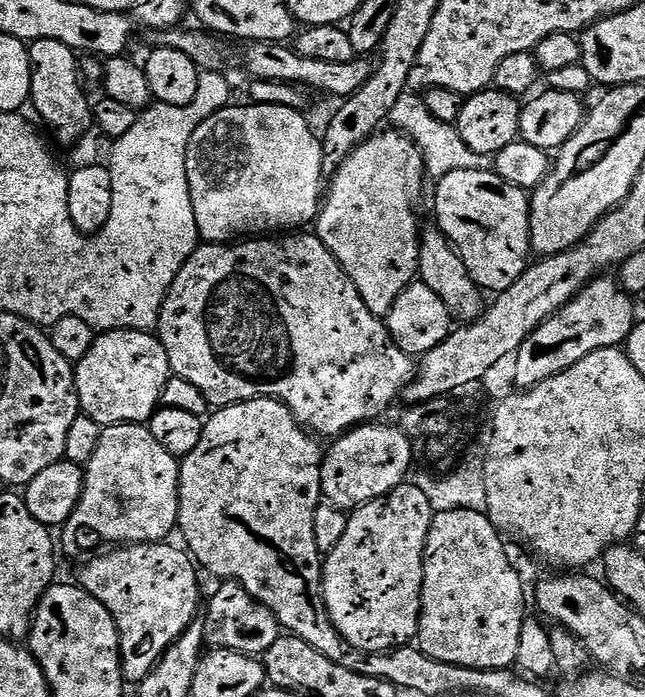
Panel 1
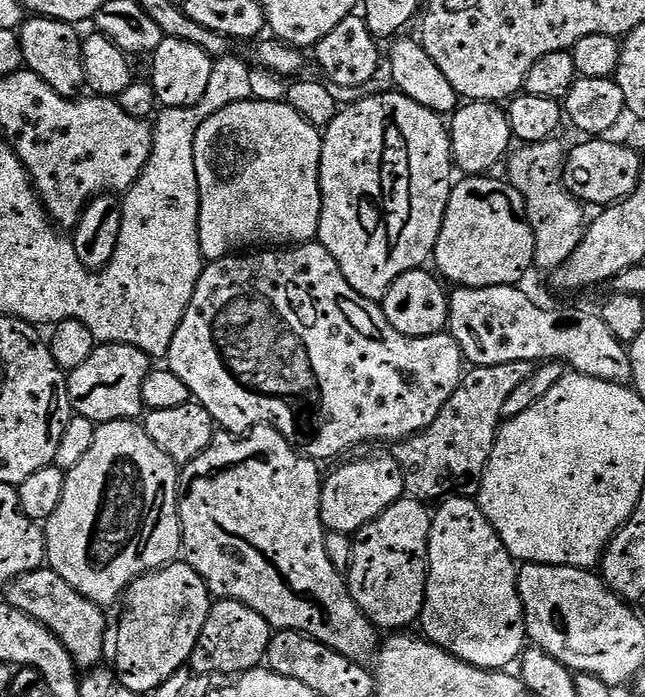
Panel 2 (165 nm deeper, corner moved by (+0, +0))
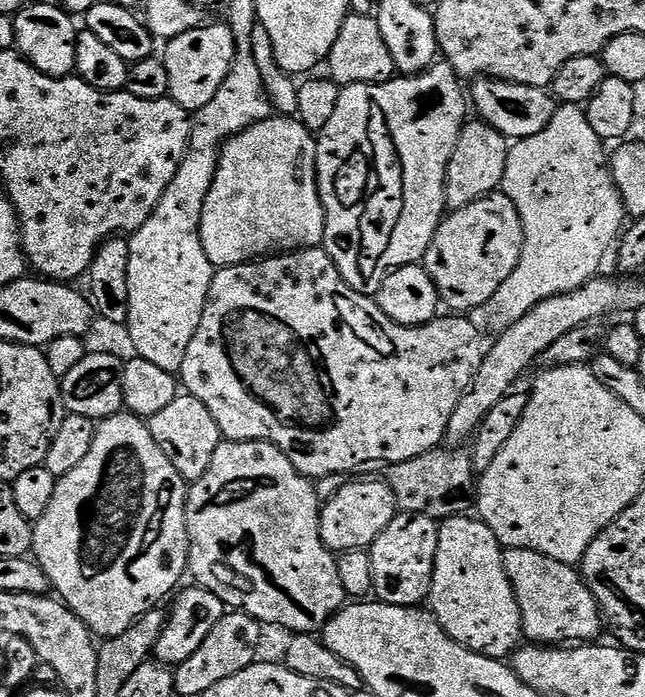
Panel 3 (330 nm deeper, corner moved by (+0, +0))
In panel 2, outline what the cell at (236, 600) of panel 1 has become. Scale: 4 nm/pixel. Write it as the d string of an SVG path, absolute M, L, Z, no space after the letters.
M217 599L206 618L206 626L202 626L202 634L198 634L198 642L190 661L191 671L195 675L209 678L215 677L215 672L220 676L235 677L249 672L251 668L261 667L268 655L273 631L266 618L250 610L250 606L237 600Z

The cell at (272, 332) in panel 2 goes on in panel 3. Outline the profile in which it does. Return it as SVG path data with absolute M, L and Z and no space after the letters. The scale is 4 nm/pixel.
M319 246L301 248L287 254L272 254L249 263L221 267L213 275L198 334L194 334L190 350L186 350L186 358L182 362L178 376L183 387L184 384L188 387L185 388L187 395L198 398L198 402L202 402L202 406L206 406L210 414L214 414L214 422L218 422L218 430L224 440L270 442L290 458L294 470L315 482L324 476L339 477L340 472L352 472L355 468L364 468L367 464L378 463L379 460L385 460L385 465L388 466L406 462L410 458L418 458L432 451L433 448L441 447L444 444L450 414L454 414L458 398L462 398L462 394L468 392L472 379L482 366L485 351L484 336L467 315L444 314L420 328L407 328L386 318L386 314L382 314L373 297L362 295L344 281L342 274L338 274L338 266L334 266L328 253Z

